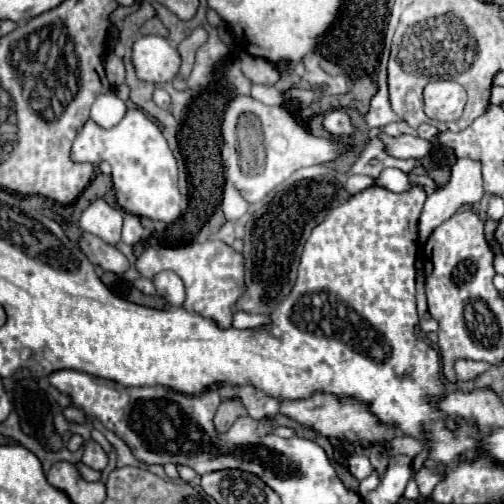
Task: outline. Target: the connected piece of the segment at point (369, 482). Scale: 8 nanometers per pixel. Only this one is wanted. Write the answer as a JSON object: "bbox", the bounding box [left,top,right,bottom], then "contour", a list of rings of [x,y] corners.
{"bbox":[359,470,381,496],"contour":[[[373,470],[367,478],[363,478],[363,480],[361,480],[361,486],[359,486],[361,496],[365,496],[365,494],[367,494],[367,492],[371,492],[371,490],[375,490],[375,488],[379,486],[379,482],[381,482],[381,478],[379,478],[377,470]]]}

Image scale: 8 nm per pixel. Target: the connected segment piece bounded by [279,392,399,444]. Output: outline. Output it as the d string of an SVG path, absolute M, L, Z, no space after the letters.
M315 392L313 396L301 398L301 400L283 400L279 410L285 416L299 422L299 424L311 426L315 432L319 432L319 434L323 434L327 438L347 438L351 442L367 440L371 444L385 444L385 442L393 440L399 434L395 426L381 422L369 410L369 404L359 402L355 398L337 398L337 396L327 394L327 392Z

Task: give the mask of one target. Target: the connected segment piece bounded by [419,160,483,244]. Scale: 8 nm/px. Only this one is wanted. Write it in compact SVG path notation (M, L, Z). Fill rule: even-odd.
M456 160L451 180L443 190L427 196L419 218L419 242L425 244L429 234L451 218L461 206L473 206L483 198L483 180L475 160Z

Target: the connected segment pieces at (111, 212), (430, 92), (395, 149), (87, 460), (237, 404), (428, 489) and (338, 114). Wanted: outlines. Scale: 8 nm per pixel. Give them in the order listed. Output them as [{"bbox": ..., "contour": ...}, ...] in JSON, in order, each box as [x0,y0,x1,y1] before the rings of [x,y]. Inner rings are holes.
[{"bbox":[79,200,123,246],"contour":[[[95,200],[81,214],[79,226],[83,232],[99,236],[103,242],[115,246],[121,240],[123,214],[115,208],[111,208],[105,200]]]},{"bbox":[425,80,467,122],"contour":[[[441,80],[427,84],[425,92],[425,112],[429,118],[439,122],[459,120],[467,102],[467,92],[461,84],[453,80]]]},{"bbox":[385,136,431,159],"contour":[[[387,136],[385,138],[385,152],[393,158],[408,159],[417,158],[421,159],[429,153],[431,142],[423,140],[419,136]]]},{"bbox":[81,440,107,470],"contour":[[[89,440],[85,444],[85,452],[83,452],[83,460],[81,462],[91,466],[91,468],[95,468],[95,470],[105,470],[107,468],[107,454],[95,440]]]},{"bbox":[215,398,247,432],"contour":[[[239,398],[223,400],[215,416],[215,426],[219,428],[219,432],[227,432],[227,428],[237,420],[237,416],[243,416],[243,414],[247,414],[247,410]]]},{"bbox":[415,466,445,498],"contour":[[[423,466],[423,468],[415,474],[415,482],[417,482],[417,486],[419,486],[421,496],[429,498],[429,496],[433,494],[435,486],[445,478],[443,474],[445,474],[445,468],[443,468],[443,466],[437,466],[437,468],[427,468],[427,466]]]},{"bbox":[323,110,353,136],"contour":[[[331,110],[325,114],[323,126],[333,134],[333,136],[345,136],[345,134],[353,134],[353,126],[349,116],[345,114],[345,110]]]}]

